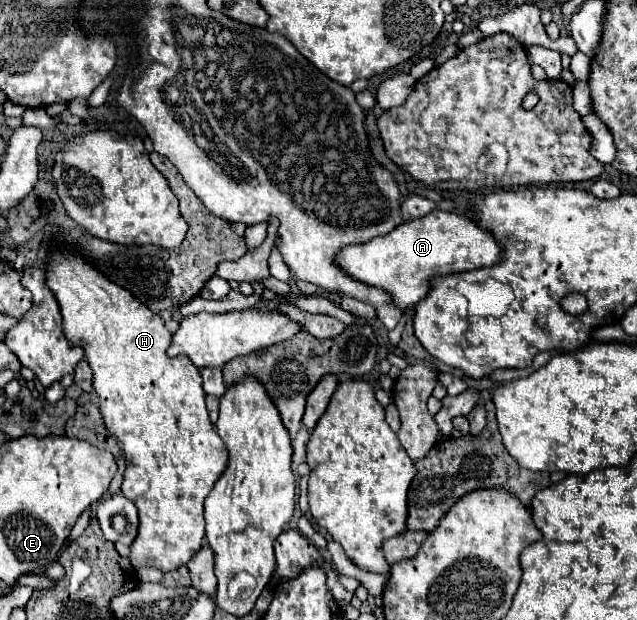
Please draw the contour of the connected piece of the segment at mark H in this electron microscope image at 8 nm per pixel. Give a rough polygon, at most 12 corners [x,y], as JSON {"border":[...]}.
{"border":[[78,255],[46,285],[82,339],[140,511],[134,569],[202,547],[228,465],[160,315]]}

